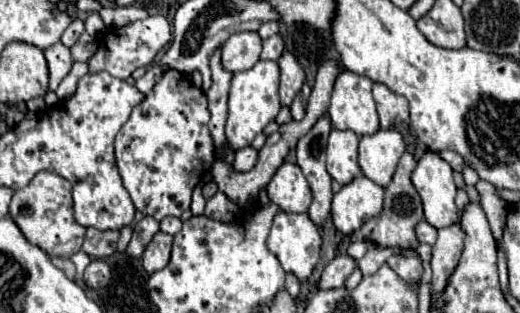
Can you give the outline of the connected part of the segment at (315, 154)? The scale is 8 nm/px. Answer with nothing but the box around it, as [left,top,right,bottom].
[298,116,332,226]

